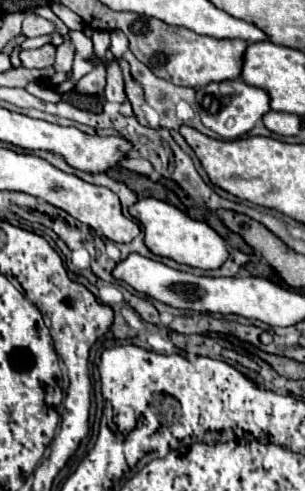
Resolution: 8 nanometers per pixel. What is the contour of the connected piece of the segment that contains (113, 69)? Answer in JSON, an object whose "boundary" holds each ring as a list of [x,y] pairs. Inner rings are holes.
{"boundary":[[[112,60],[110,64],[108,64],[108,68],[106,68],[106,72],[108,72],[108,84],[106,84],[106,100],[108,102],[118,102],[118,104],[122,104],[122,102],[126,102],[126,92],[124,92],[124,80],[122,80],[122,70],[120,70],[120,66],[116,64],[116,60]]]}

